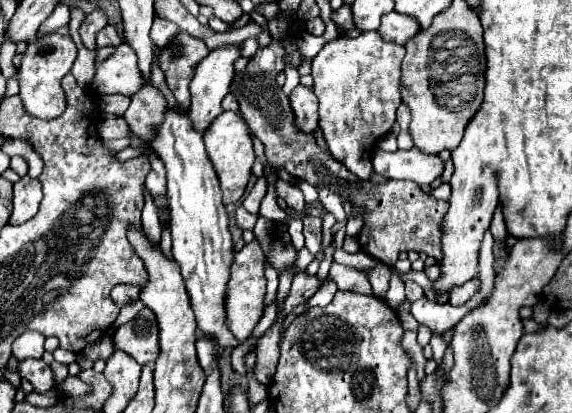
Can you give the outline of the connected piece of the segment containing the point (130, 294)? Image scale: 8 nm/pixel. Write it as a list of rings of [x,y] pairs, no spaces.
[[[117,284],[113,290],[111,290],[111,298],[117,306],[123,306],[127,304],[129,300],[137,300],[139,296],[139,288],[135,284]]]

